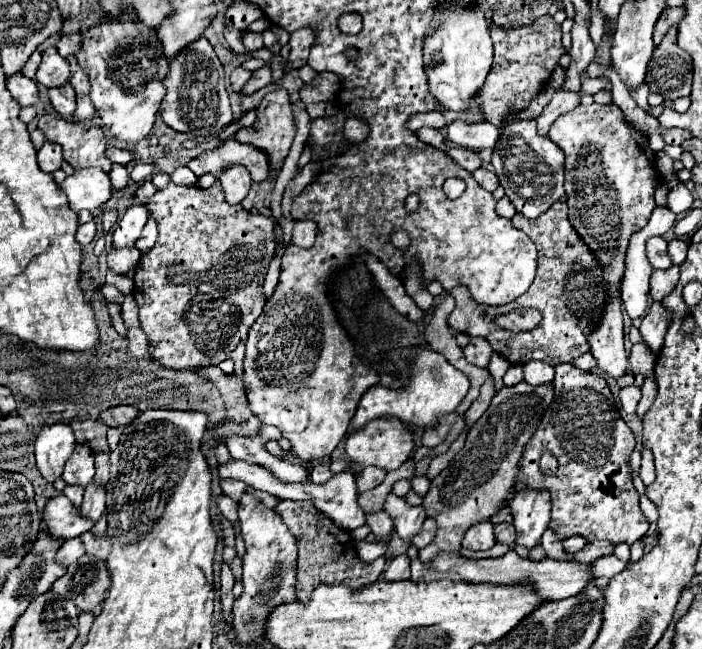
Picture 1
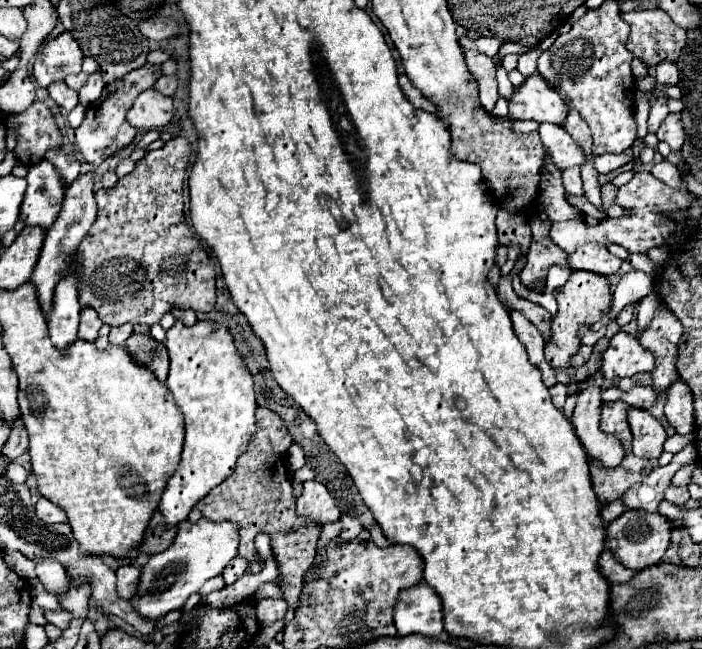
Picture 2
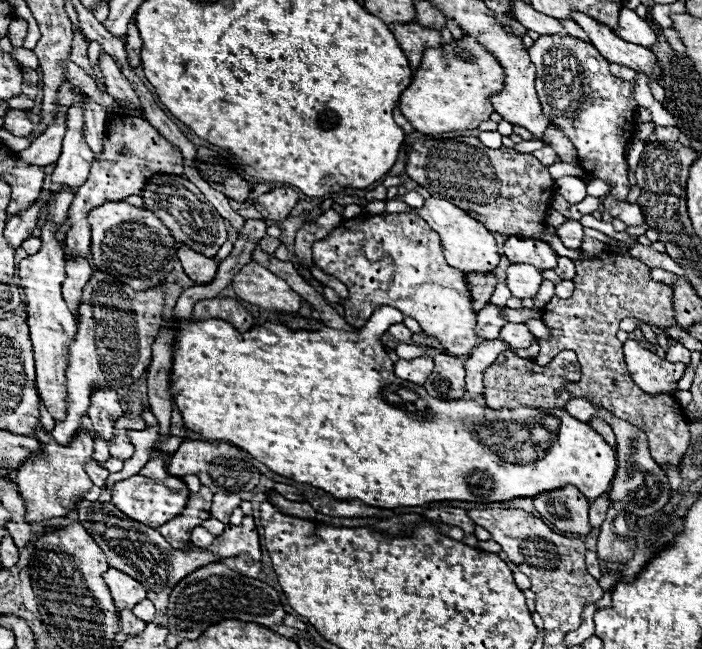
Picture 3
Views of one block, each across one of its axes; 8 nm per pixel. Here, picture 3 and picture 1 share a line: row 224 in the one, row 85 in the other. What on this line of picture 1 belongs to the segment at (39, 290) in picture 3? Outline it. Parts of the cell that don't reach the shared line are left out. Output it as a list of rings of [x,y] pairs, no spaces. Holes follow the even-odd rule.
[[[54,46],[46,48],[42,52],[42,62],[36,74],[36,82],[46,88],[56,88],[56,86],[62,86],[68,80],[68,76],[70,76],[68,62],[58,54]]]

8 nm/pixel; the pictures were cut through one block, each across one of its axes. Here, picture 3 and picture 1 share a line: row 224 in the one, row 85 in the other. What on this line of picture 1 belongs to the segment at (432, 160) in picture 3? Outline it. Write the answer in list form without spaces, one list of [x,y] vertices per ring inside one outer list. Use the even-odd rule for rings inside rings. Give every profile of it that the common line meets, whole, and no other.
[[[542,16],[524,28],[500,28],[492,24],[490,36],[494,42],[494,66],[486,78],[484,88],[478,92],[478,98],[482,100],[486,120],[494,126],[500,126],[508,114],[524,110],[548,82],[558,64],[558,58],[564,54],[562,28],[552,16]]]

